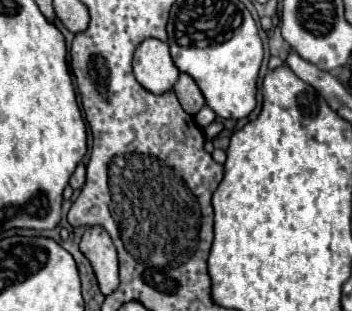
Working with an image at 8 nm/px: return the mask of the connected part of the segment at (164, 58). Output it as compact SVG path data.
M154 38L144 40L136 48L132 66L136 80L152 94L170 92L180 74L170 58L168 44Z

